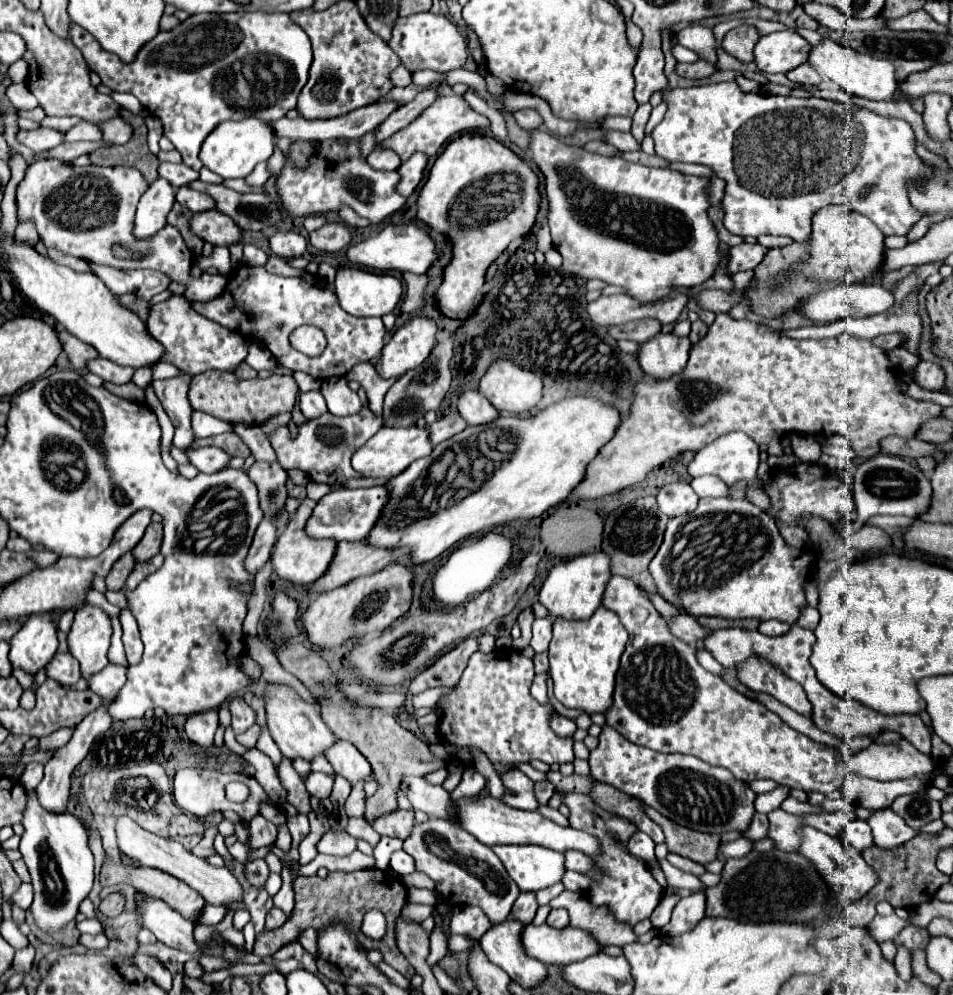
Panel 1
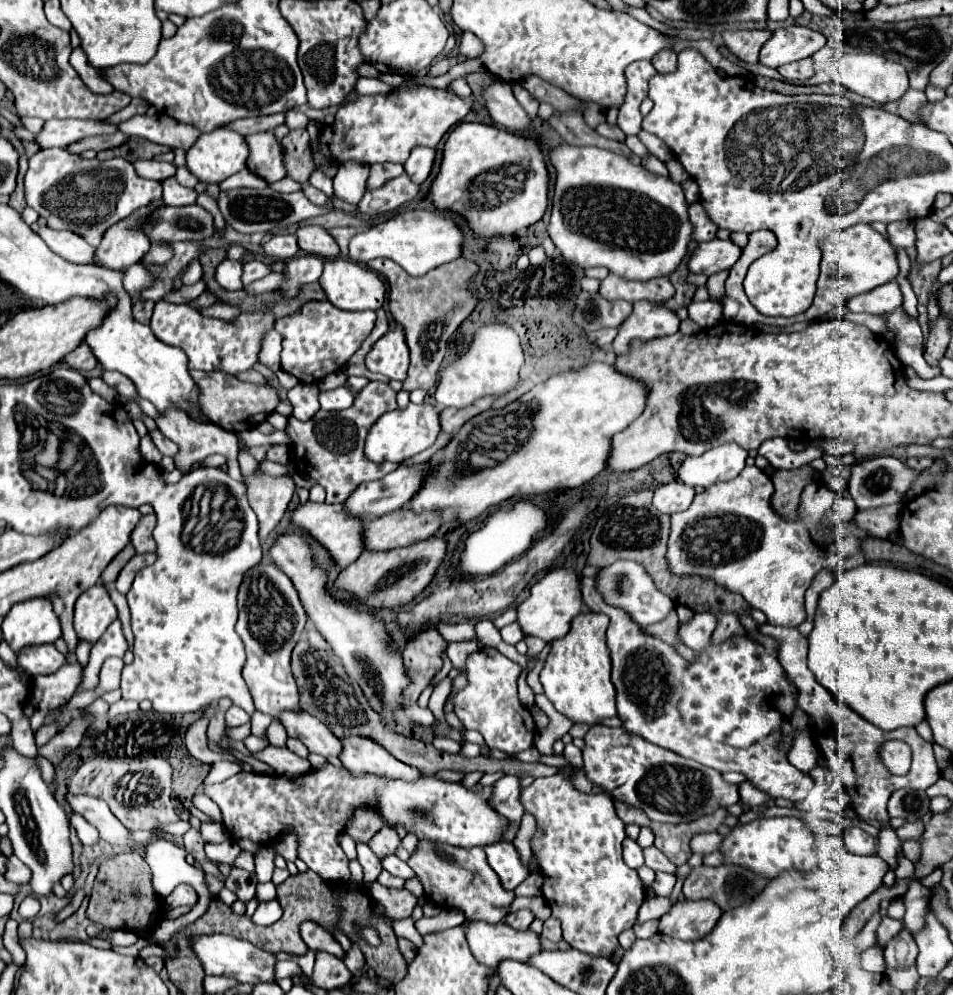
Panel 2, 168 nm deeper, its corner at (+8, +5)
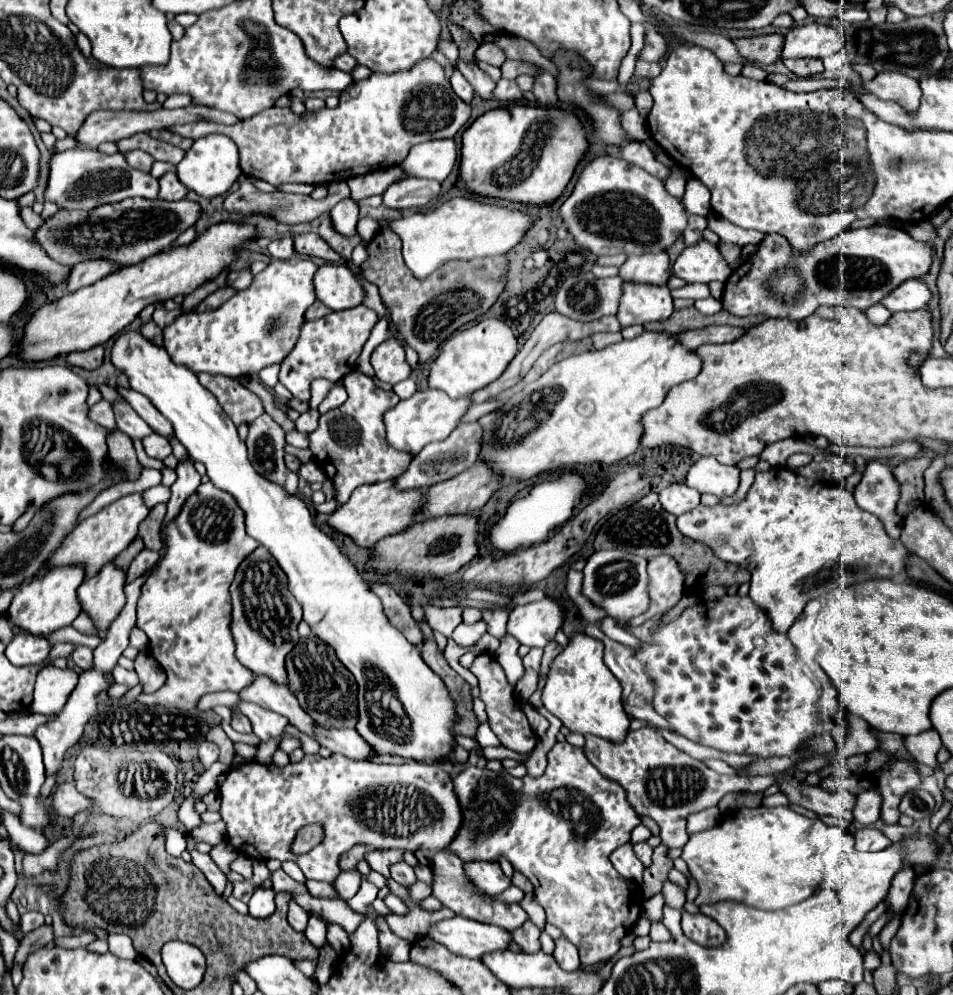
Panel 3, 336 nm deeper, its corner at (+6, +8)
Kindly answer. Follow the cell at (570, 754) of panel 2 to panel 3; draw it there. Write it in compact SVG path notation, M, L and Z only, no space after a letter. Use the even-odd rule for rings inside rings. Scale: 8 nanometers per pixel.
M562 742L548 752L548 766L538 778L514 778L504 770L492 772L488 768L468 766L454 778L454 792L458 796L464 820L456 840L452 840L446 850L452 850L456 856L460 856L460 860L466 862L498 862L500 858L506 858L514 870L522 872L522 876L532 882L534 898L546 910L546 920L558 926L562 934L578 948L582 966L610 960L620 950L620 940L642 916L644 904L638 884L620 876L610 862L610 854L622 844L630 842L632 828L640 824L640 816L628 804L624 788L602 776L584 756L582 748Z

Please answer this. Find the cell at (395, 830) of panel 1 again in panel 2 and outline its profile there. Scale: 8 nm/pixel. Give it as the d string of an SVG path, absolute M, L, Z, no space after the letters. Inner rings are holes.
M382 827L382 829L370 839L370 847L372 847L372 851L382 859L382 857L394 853L396 847L400 845L400 841L402 841L402 839L400 839L398 831L394 831L394 827Z

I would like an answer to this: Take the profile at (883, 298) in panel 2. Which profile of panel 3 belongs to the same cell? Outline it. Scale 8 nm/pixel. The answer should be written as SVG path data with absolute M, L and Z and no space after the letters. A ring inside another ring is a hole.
M912 278L912 280L906 280L904 284L900 284L900 288L896 288L892 294L888 294L882 300L882 304L890 312L900 312L900 310L928 308L930 300L932 300L932 292L926 286L926 282L922 282L920 278Z

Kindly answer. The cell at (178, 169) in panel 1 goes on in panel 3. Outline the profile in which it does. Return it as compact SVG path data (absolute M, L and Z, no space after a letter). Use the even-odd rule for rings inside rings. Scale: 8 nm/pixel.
M142 150L126 152L124 158L128 160L128 164L130 164L132 168L138 168L138 170L142 170L142 172L150 172L150 166L152 166L152 162L154 162L152 156L148 156L148 154L142 152Z

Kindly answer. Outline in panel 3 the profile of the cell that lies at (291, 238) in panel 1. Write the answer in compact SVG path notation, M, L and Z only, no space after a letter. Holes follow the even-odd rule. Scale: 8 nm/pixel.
M282 236L282 238L268 244L268 252L276 260L288 260L294 256L294 240L290 236Z

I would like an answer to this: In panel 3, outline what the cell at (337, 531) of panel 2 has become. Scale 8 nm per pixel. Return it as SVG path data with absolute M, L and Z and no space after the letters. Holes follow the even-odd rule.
M394 480L376 482L360 486L352 492L350 500L342 504L334 514L330 514L330 526L338 532L350 536L360 546L374 546L384 536L402 532L404 528L412 526L412 516L416 516L416 504L420 504L420 496L426 496L428 488L418 490L398 490Z

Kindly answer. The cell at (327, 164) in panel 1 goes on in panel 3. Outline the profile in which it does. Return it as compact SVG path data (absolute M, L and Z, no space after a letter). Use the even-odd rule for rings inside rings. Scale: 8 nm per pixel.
M406 178L398 184L392 184L384 192L384 206L408 210L424 208L440 194L440 182L426 178Z

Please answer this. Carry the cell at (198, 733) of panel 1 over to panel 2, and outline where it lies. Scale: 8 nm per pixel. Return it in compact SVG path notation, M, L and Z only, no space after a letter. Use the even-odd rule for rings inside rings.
M208 707L202 717L198 721L194 721L192 725L188 725L186 729L186 749L190 751L192 757L204 761L204 763L216 763L217 761L227 760L232 763L238 764L243 771L253 772L252 767L245 761L239 760L231 752L214 753L208 749L208 739L206 739L206 727L208 727L208 721L212 719L212 715L216 713L214 707Z

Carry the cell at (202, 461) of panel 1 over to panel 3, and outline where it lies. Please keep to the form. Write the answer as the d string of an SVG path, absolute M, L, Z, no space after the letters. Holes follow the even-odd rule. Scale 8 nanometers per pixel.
M120 396L118 402L112 404L114 408L114 414L116 414L116 424L118 428L128 434L130 438L146 438L148 434L152 434L152 428L132 410L132 406Z

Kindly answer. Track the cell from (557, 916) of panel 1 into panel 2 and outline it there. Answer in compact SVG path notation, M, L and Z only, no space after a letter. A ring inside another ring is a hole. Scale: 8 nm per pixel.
M552 915L544 921L544 929L542 929L542 937L548 939L548 941L558 941L562 937L562 929L560 929L560 923L558 919L554 919Z

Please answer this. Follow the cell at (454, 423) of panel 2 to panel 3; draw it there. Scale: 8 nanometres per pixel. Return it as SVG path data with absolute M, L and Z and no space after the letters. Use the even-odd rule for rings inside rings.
M550 312L550 314L546 314L546 316L542 318L542 322L532 330L532 334L530 334L528 340L524 342L524 346L518 350L518 354L514 356L514 360L508 364L508 368L504 370L504 374L502 374L498 380L494 380L492 384L488 384L488 388L482 388L480 392L474 392L474 396L472 396L474 404L484 402L484 400L488 400L488 398L496 398L502 390L506 390L506 388L514 386L516 382L520 382L520 380L524 378L524 374L532 368L532 364L536 362L536 358L538 358L548 346L552 346L552 344L556 344L556 342L564 342L564 340L582 340L582 338L588 338L590 334L594 334L594 332L616 332L616 330L620 330L620 324L618 324L618 318L616 318L616 316L606 316L606 318L600 318L600 320L594 320L594 322L578 322L578 320L570 320L568 316L560 316L560 312Z

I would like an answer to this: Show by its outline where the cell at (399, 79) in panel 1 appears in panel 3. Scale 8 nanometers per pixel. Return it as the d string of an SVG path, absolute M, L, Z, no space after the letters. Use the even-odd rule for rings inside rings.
M342 54L342 56L338 56L338 58L332 62L332 66L338 68L338 70L344 70L344 72L352 72L352 68L356 66L356 60L354 60L352 56L348 56L348 54Z

